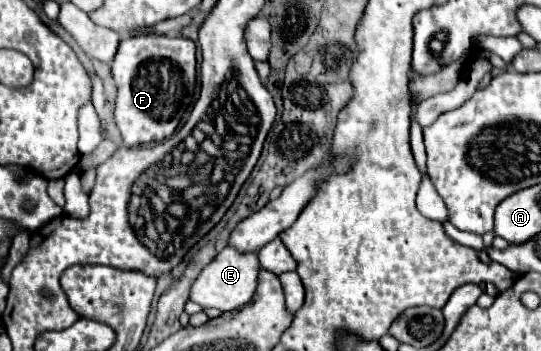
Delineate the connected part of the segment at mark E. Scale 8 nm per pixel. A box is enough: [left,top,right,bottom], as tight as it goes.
[190,246,260,312]

